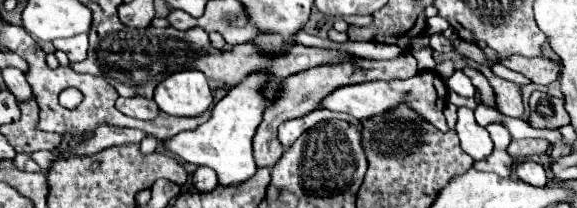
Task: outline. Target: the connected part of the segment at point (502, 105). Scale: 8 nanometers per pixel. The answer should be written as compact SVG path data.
M468 60L468 66L480 70L482 74L486 74L490 84L494 84L494 88L498 90L498 110L500 112L504 112L506 116L512 116L512 118L520 118L524 114L522 94L520 94L520 86L518 84L498 78L488 66L480 66L480 64L472 60Z

